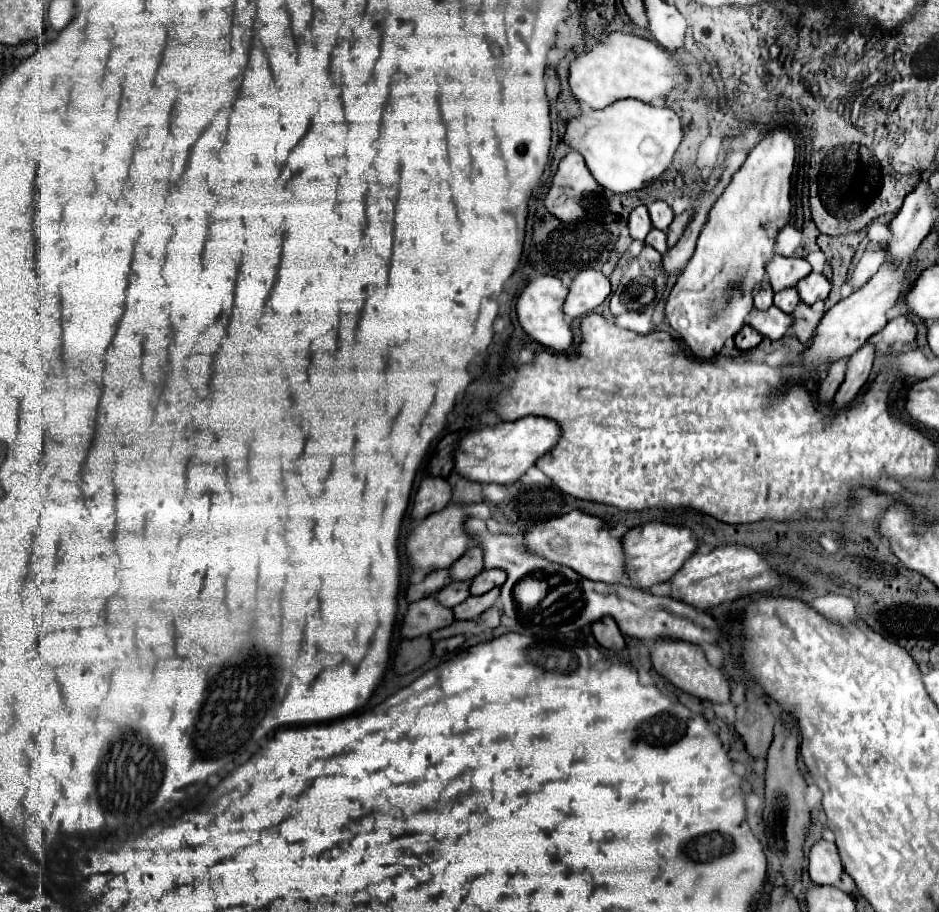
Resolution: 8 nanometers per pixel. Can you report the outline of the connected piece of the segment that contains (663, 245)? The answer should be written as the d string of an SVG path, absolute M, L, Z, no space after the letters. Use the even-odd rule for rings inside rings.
M653 229L653 231L647 235L645 243L647 243L647 245L651 245L653 249L657 249L661 255L667 251L667 235L665 235L665 231Z

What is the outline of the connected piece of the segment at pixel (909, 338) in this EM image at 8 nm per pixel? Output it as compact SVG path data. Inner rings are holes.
M895 317L891 319L879 333L875 333L873 337L869 337L871 345L909 345L915 341L917 329L915 325L905 319L905 317Z

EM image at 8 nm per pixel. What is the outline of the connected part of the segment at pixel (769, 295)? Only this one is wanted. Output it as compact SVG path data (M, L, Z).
M761 281L757 289L753 289L753 305L757 309L769 309L773 305L773 289L767 281Z

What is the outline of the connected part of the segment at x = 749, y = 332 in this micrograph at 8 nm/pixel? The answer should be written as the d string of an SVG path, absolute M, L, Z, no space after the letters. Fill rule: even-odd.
M743 325L743 329L737 333L737 337L735 337L735 347L737 349L741 349L741 351L747 351L747 349L753 349L753 347L757 347L759 343L761 343L761 335L753 329L753 327L749 327L749 325Z

